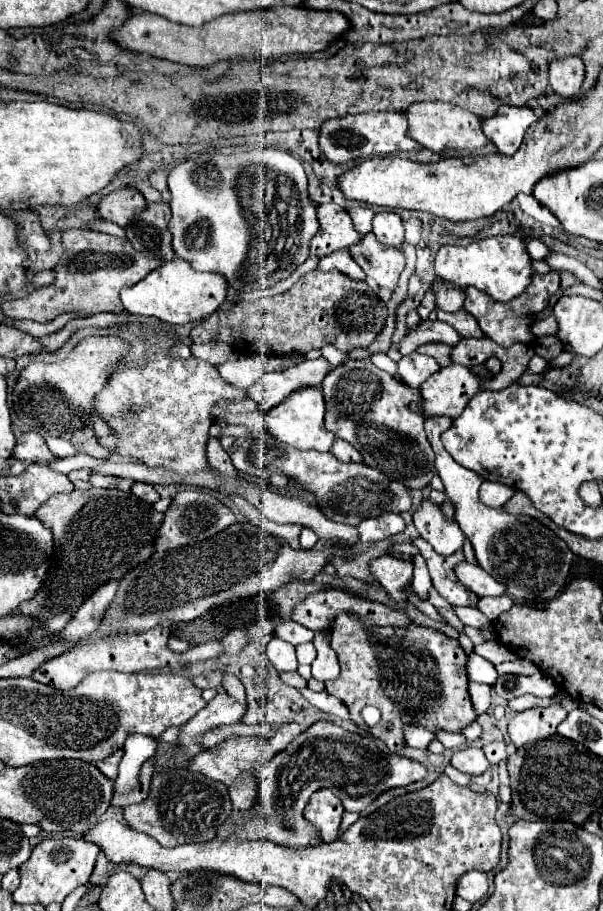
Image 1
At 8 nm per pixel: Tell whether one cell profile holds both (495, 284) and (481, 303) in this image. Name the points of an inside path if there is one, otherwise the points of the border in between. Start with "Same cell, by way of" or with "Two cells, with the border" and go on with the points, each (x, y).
Two cells, with the border (463, 290), (469, 286), (474, 286), (495, 300), (510, 302), (515, 296), (519, 296), (519, 294), (526, 290), (527, 282), (530, 281), (534, 274)

